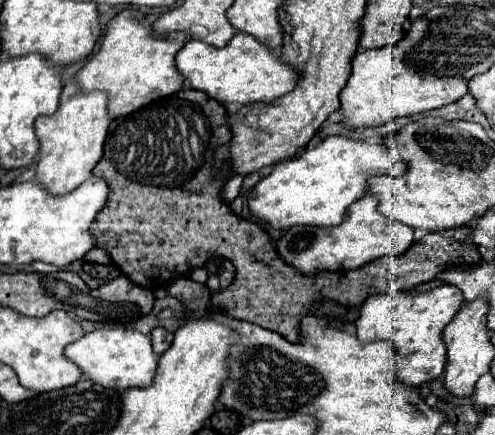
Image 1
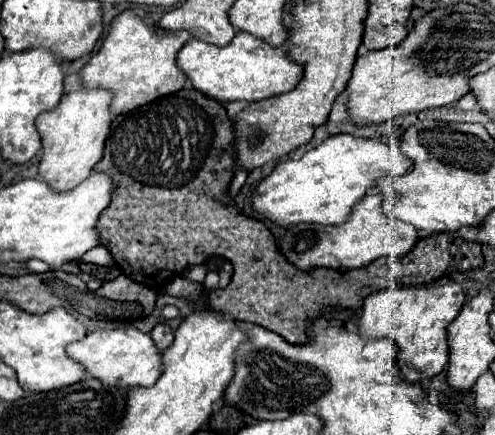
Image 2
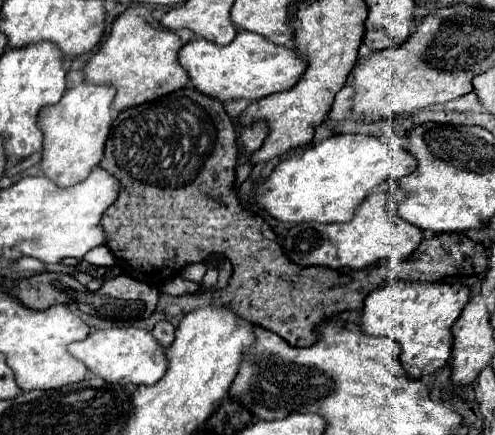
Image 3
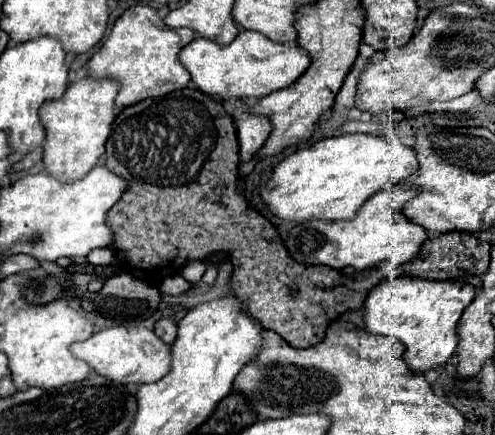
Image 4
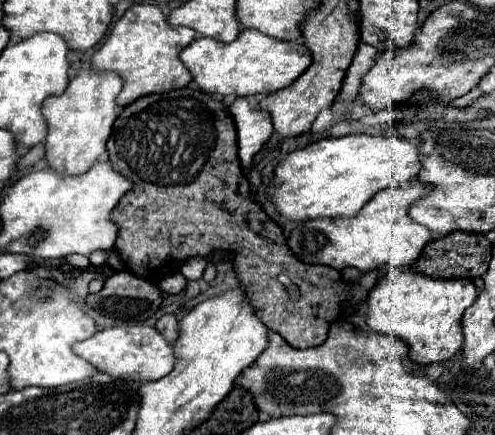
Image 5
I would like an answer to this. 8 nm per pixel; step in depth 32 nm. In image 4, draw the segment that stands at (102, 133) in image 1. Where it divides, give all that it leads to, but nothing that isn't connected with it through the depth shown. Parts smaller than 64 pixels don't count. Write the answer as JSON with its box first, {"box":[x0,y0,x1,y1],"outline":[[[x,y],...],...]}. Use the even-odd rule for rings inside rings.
{"box":[40,74,118,182],"outline":[[[86,74],[78,82],[72,82],[60,100],[48,100],[40,108],[40,118],[46,128],[44,140],[44,164],[52,176],[58,176],[60,182],[76,180],[86,176],[96,162],[106,152],[104,144],[110,136],[112,122],[116,118],[114,98],[118,94],[116,80],[94,78]]]}

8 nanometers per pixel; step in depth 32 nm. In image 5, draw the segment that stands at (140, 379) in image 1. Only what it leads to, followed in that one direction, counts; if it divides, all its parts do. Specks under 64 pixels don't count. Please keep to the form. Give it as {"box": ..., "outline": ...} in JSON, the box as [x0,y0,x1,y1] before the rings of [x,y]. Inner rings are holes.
{"box":[72,324,176,382],"outline":[[[126,324],[126,326],[100,330],[92,338],[74,344],[72,350],[84,360],[88,360],[92,366],[96,366],[98,370],[108,372],[112,376],[124,376],[136,382],[160,380],[172,372],[176,362],[174,344],[168,342],[156,328],[140,326],[140,324]]]}

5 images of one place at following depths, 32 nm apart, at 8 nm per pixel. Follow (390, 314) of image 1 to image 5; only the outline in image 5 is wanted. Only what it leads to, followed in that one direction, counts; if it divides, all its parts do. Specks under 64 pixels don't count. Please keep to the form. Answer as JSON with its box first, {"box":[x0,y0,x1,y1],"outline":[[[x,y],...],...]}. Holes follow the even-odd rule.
{"box":[366,268,478,366],"outline":[[[404,268],[402,272],[390,272],[368,294],[368,318],[366,324],[374,332],[402,338],[410,346],[414,362],[426,366],[430,362],[446,362],[464,344],[462,316],[464,310],[476,300],[478,288],[468,278],[436,280]]]}

